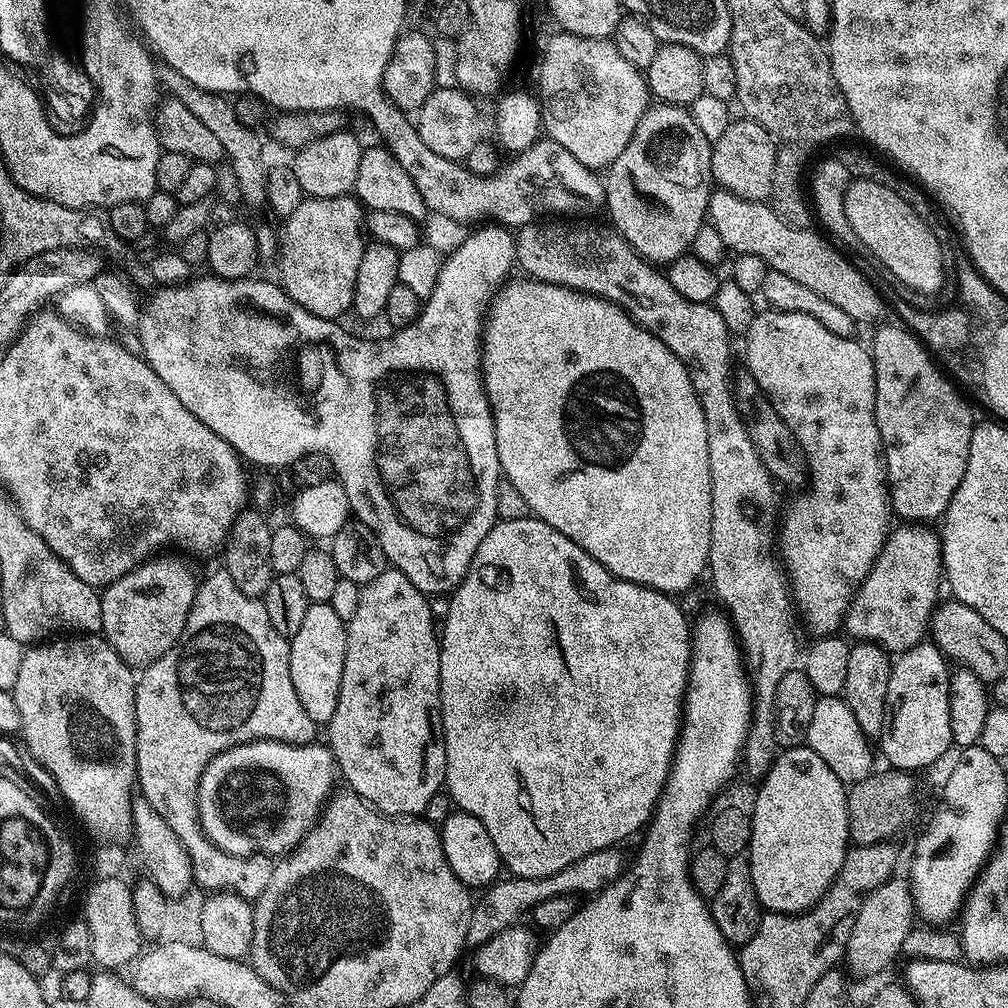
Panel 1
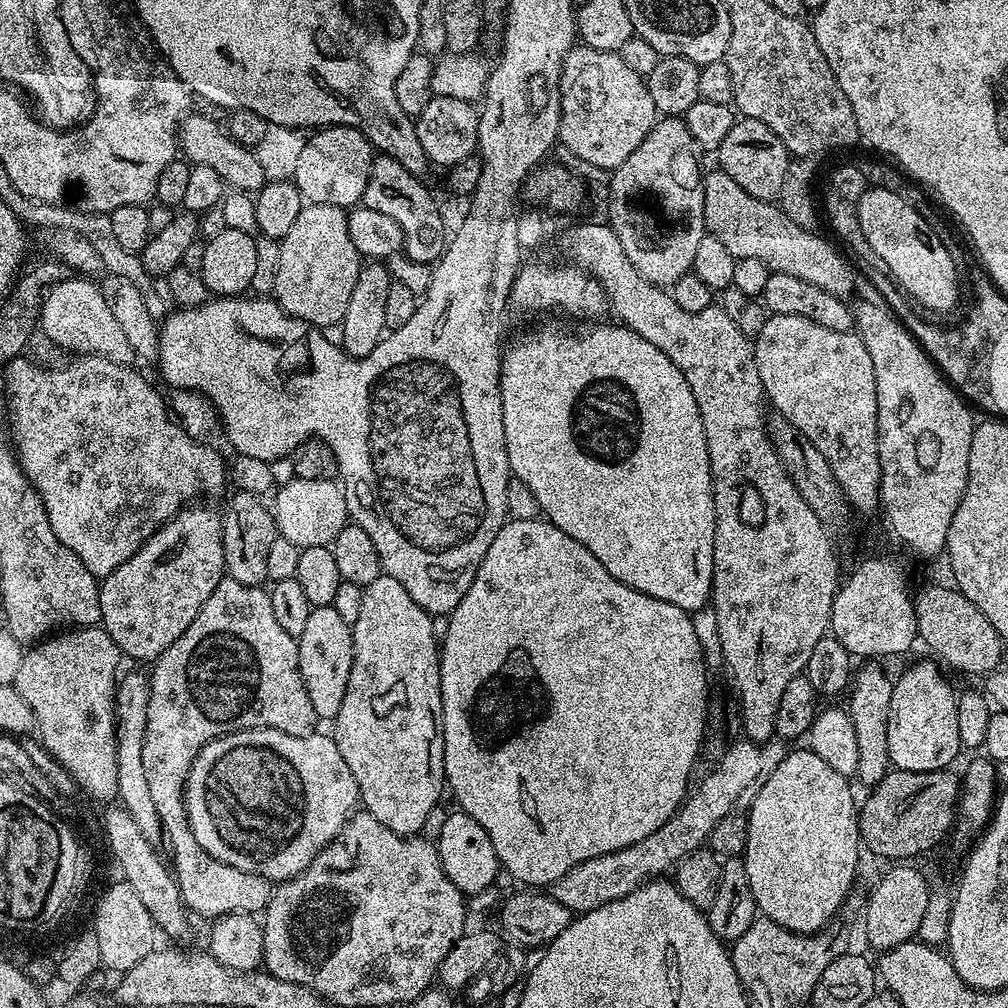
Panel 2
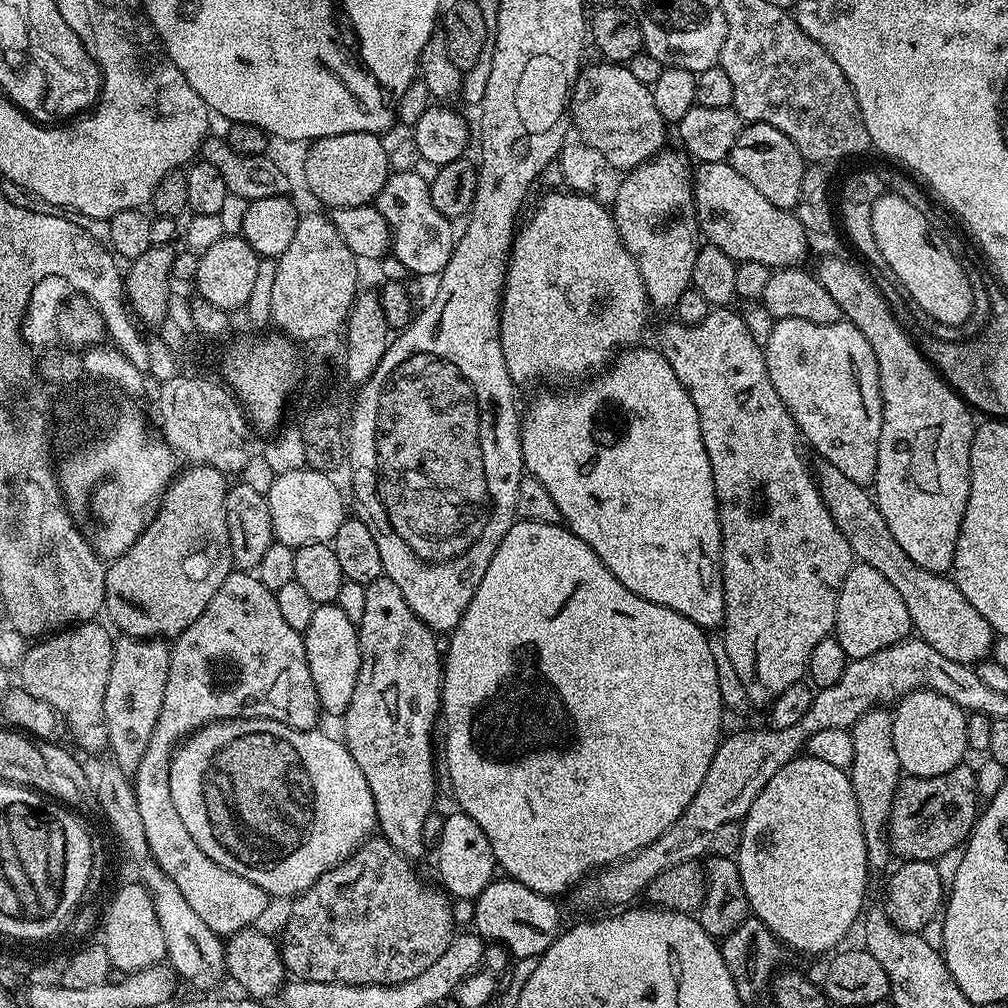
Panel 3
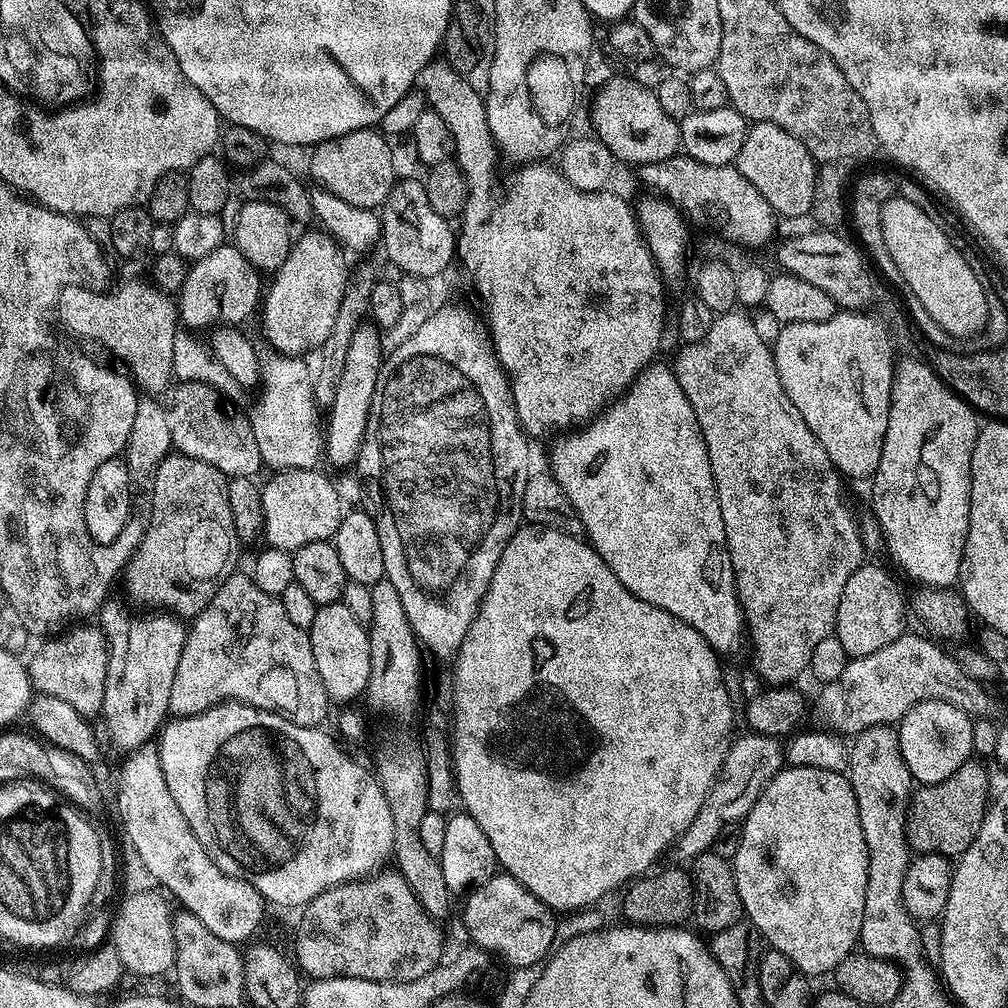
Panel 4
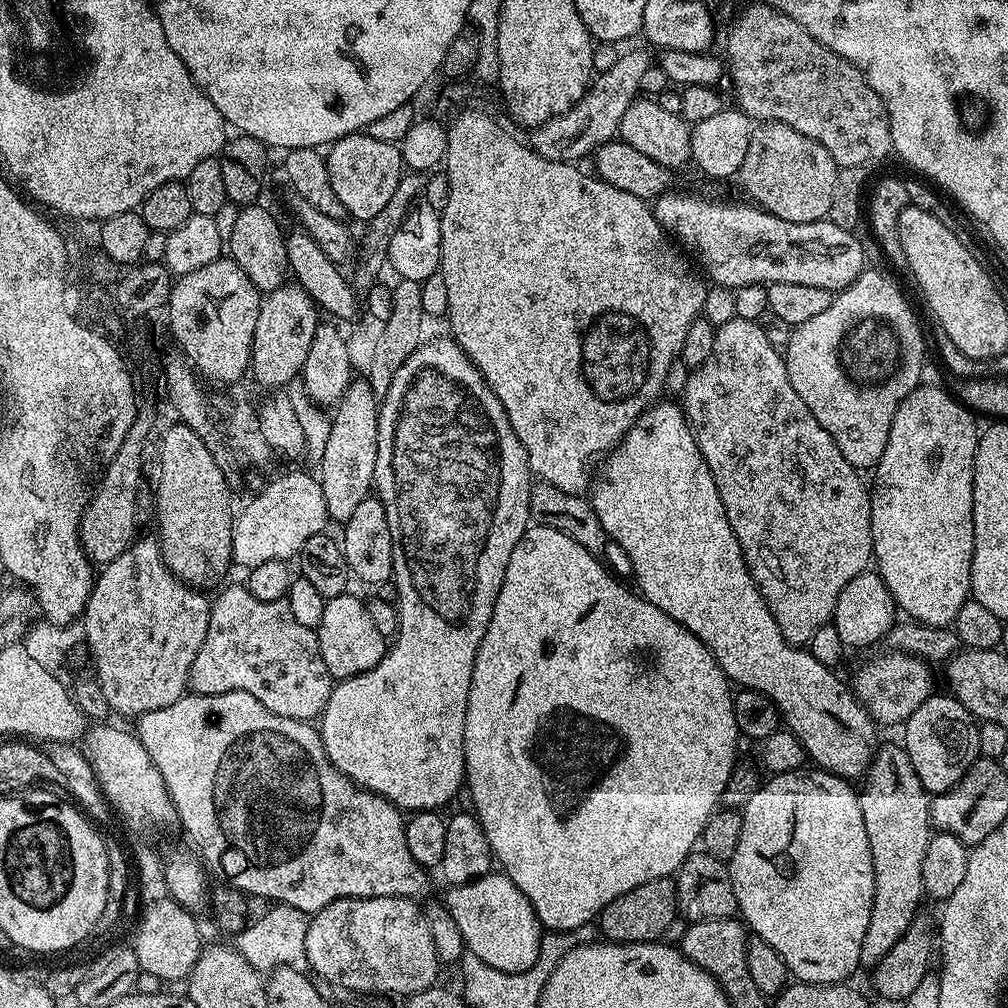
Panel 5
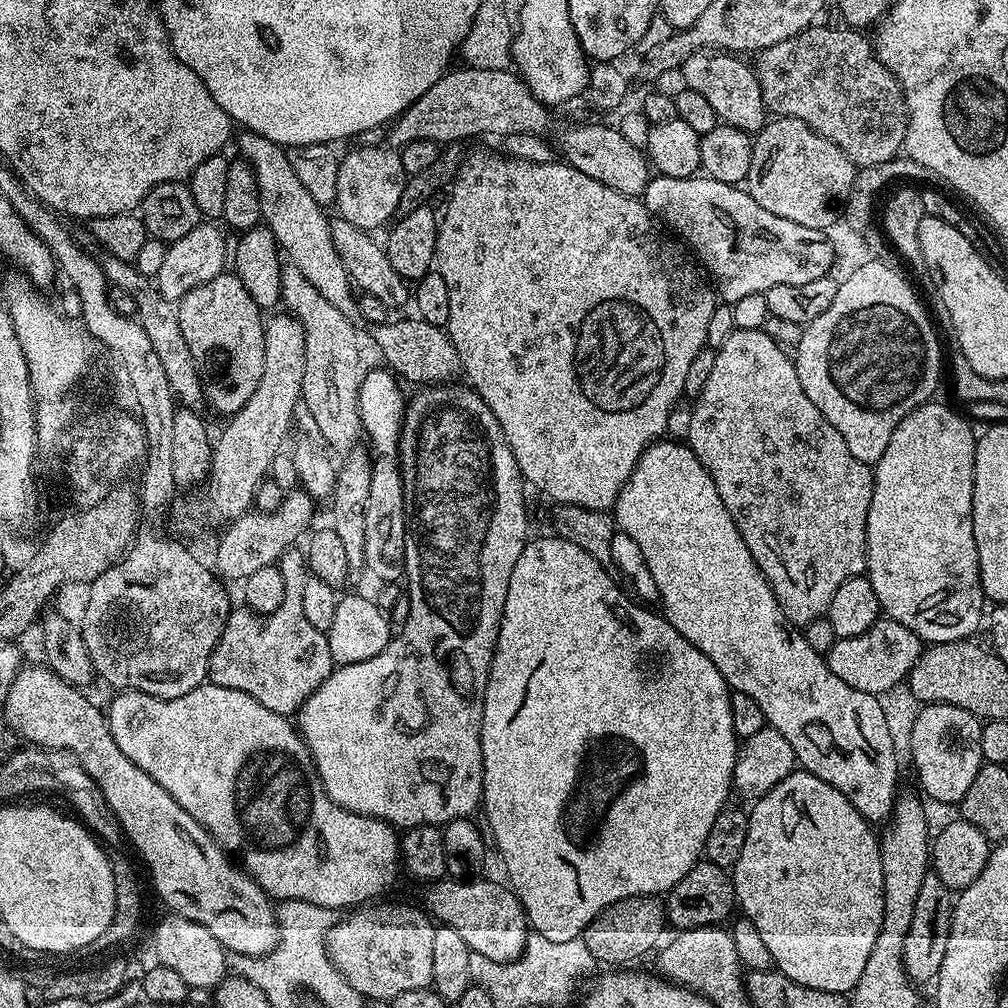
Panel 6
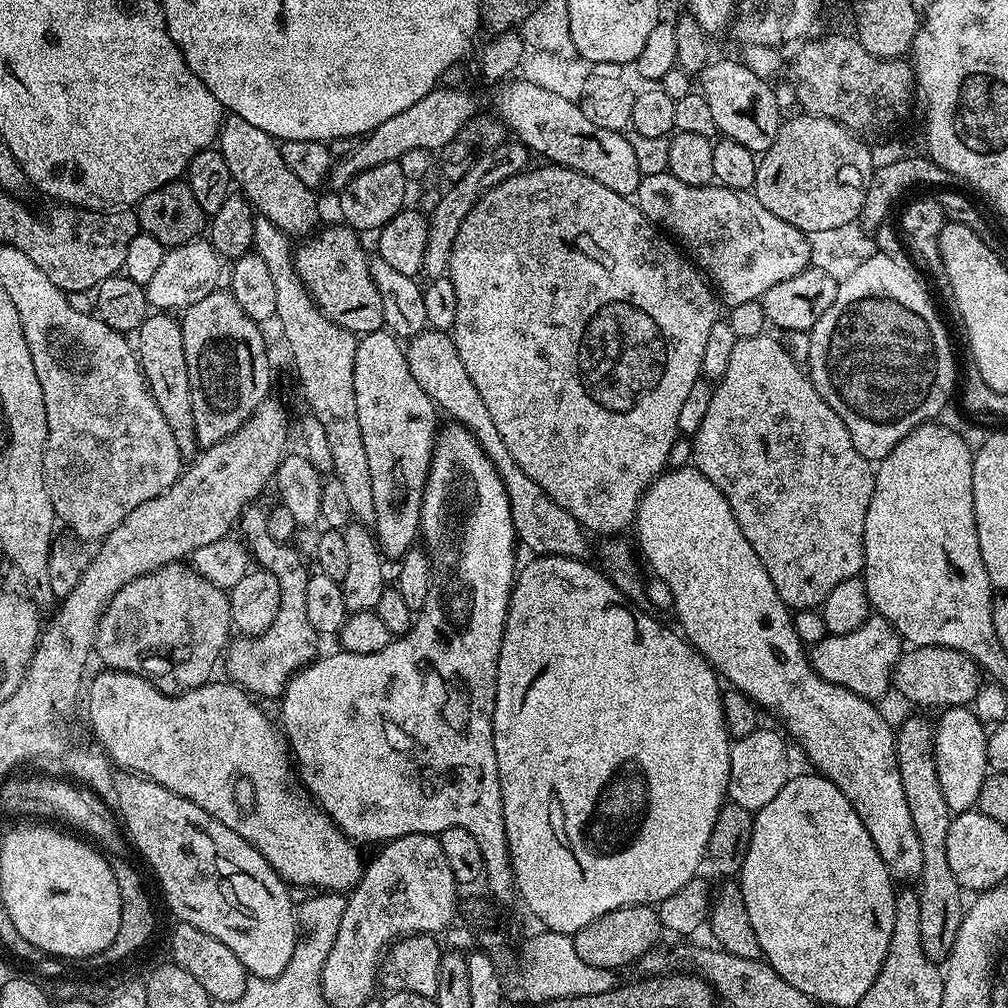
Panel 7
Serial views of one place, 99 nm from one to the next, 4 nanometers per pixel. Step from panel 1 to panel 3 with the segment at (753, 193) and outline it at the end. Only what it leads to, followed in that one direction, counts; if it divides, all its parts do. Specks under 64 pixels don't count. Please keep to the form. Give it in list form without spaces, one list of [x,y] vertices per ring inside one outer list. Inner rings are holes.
[[[748,122],[743,125],[738,134],[738,142],[734,142],[730,162],[746,182],[751,182],[758,191],[774,206],[795,209],[798,202],[798,194],[802,190],[802,174],[806,167],[806,161],[800,155],[800,151],[782,134],[782,130],[774,130],[769,124],[757,124]]]

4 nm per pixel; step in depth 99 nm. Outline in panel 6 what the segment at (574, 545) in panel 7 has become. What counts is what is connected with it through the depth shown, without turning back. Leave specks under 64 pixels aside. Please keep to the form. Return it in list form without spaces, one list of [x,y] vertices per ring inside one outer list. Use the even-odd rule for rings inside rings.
[[[419,318],[413,320],[396,320],[383,324],[369,323],[368,336],[375,346],[380,348],[384,360],[389,369],[397,377],[408,380],[428,380],[424,382],[436,382],[439,376],[452,378],[461,367],[460,355],[456,353],[456,347],[448,339],[448,333],[444,328],[429,324]]]

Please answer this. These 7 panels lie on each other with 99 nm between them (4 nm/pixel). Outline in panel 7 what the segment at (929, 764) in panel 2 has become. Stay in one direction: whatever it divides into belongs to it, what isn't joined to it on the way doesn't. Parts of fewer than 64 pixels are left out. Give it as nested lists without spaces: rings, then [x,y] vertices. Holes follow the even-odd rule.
[[[968,706],[945,708],[939,713],[940,721],[934,724],[934,758],[938,770],[938,786],[942,786],[942,798],[954,814],[973,811],[979,805],[982,782],[988,777],[986,762],[985,725]]]

